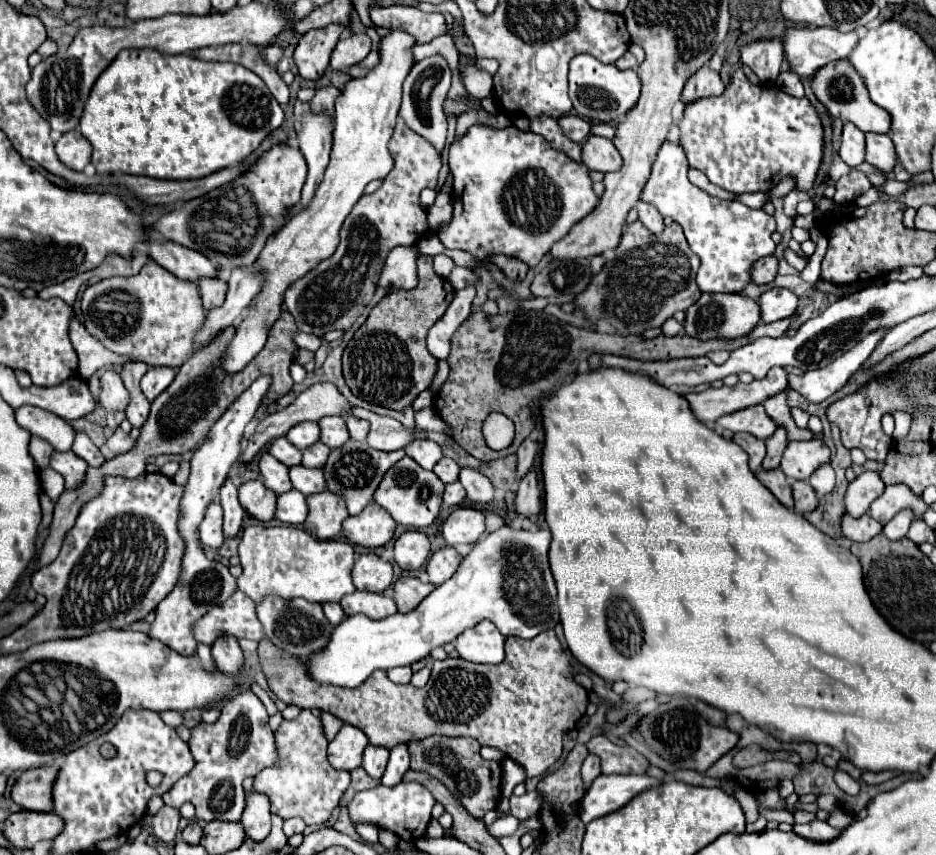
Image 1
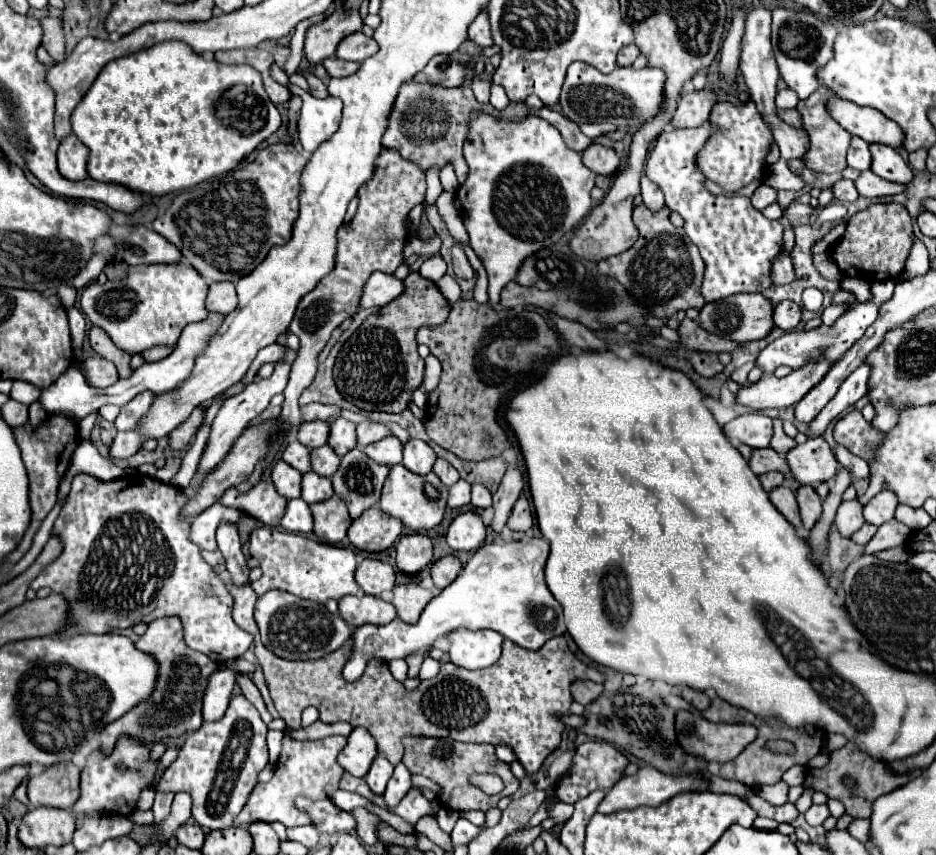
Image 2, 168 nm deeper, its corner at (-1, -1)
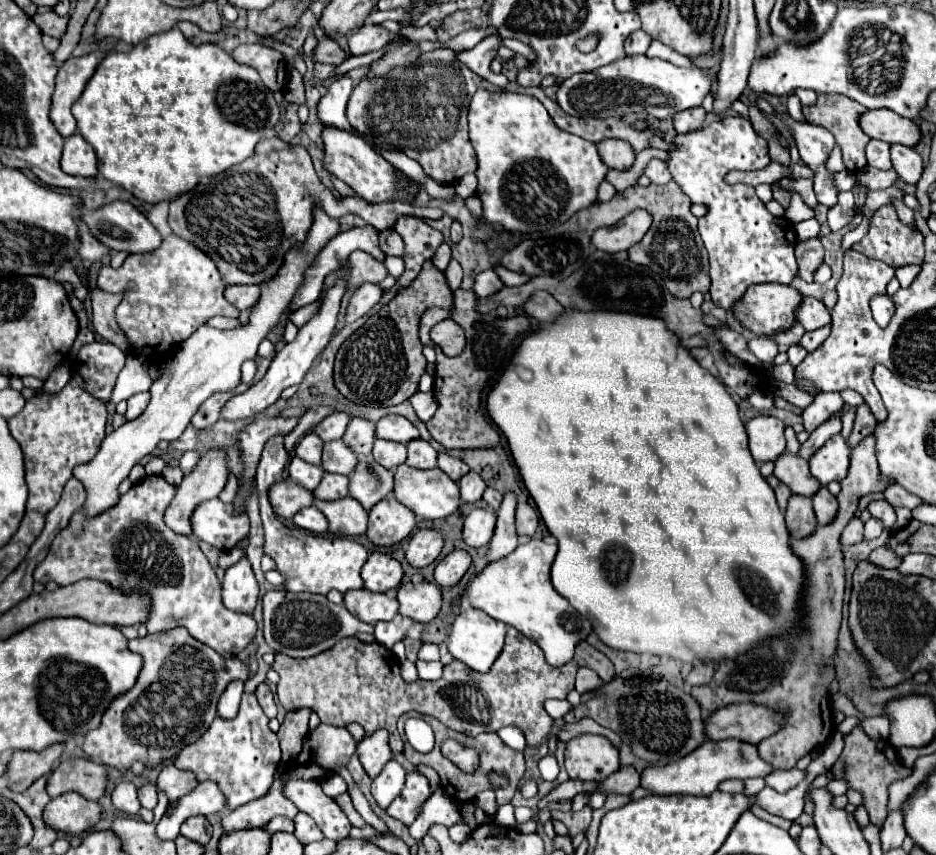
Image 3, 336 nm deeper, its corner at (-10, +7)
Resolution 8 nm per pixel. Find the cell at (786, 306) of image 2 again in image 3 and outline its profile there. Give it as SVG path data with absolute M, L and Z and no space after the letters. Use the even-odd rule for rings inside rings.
M803 298L799 310L797 310L797 322L805 328L805 330L817 330L823 328L827 324L831 324L831 314L825 308L825 304L817 298Z

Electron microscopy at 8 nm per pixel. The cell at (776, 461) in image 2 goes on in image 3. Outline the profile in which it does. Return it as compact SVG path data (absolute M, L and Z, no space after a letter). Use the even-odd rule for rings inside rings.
M783 454L775 464L775 478L785 482L793 494L811 498L819 492L821 482L811 476L809 464L803 458L797 458L795 454Z

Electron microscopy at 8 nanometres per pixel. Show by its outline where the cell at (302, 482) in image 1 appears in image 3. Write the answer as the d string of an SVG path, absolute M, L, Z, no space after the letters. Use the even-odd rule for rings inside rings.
M325 474L317 490L313 490L315 498L319 500L339 500L349 496L349 478L347 476L335 476L335 474Z

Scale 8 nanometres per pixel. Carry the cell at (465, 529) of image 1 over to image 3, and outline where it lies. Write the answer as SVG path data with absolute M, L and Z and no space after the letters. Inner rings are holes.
M475 508L471 514L465 518L463 526L463 540L471 548L487 546L495 530L495 512L493 510L483 510Z

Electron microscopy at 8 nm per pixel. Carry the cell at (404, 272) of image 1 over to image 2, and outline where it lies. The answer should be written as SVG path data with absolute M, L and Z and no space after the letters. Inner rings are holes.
M374 272L364 286L360 308L386 306L388 302L398 298L402 292L404 292L404 282L400 278L396 278L394 274Z

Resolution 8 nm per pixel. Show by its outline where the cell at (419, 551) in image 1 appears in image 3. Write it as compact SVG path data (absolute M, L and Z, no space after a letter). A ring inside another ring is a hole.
M417 530L405 550L407 562L413 568L425 568L433 564L443 550L443 536L437 530Z

